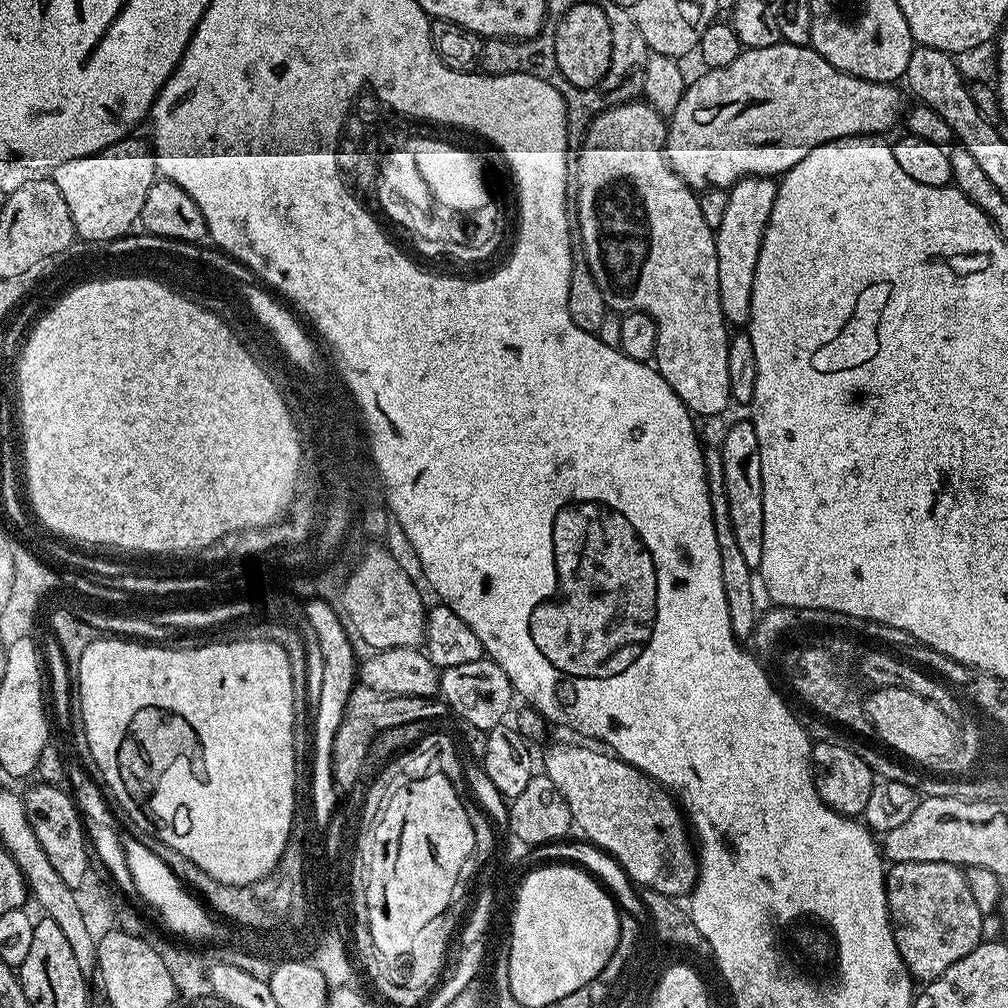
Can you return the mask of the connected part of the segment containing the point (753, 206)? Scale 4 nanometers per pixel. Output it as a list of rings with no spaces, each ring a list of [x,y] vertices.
[[[746,176],[727,189],[726,215],[722,218],[722,226],[714,230],[716,249],[718,250],[718,294],[722,302],[722,314],[729,325],[747,325],[754,286],[754,270],[758,266],[758,254],[762,246],[764,231],[770,218],[770,210],[774,210],[777,181],[766,176]]]

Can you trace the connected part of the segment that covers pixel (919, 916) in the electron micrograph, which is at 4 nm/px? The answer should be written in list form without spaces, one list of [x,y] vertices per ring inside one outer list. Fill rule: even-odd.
[[[902,862],[901,864],[892,864],[891,867],[887,869],[884,885],[886,886],[886,898],[888,899],[888,916],[892,919],[892,933],[894,934],[894,942],[898,946],[898,954],[902,958],[902,962],[906,962],[908,973],[912,975],[913,981],[920,982],[920,980],[924,980],[923,982],[931,982],[937,980],[943,974],[943,972],[950,970],[950,966],[954,966],[954,962],[958,962],[958,958],[966,958],[966,954],[970,954],[970,950],[974,950],[976,945],[981,943],[982,935],[980,936],[980,931],[983,930],[984,924],[986,924],[986,917],[983,916],[983,914],[981,914],[978,910],[978,906],[974,902],[974,897],[970,894],[970,886],[966,884],[964,873],[965,869],[961,867],[961,865],[947,864],[946,862]]]

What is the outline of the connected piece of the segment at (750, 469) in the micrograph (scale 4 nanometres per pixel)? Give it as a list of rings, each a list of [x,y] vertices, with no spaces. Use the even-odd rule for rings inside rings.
[[[744,418],[730,425],[718,447],[724,467],[726,502],[730,506],[730,526],[734,526],[734,538],[746,557],[746,566],[756,570],[762,562],[762,462],[758,434],[751,419]]]

